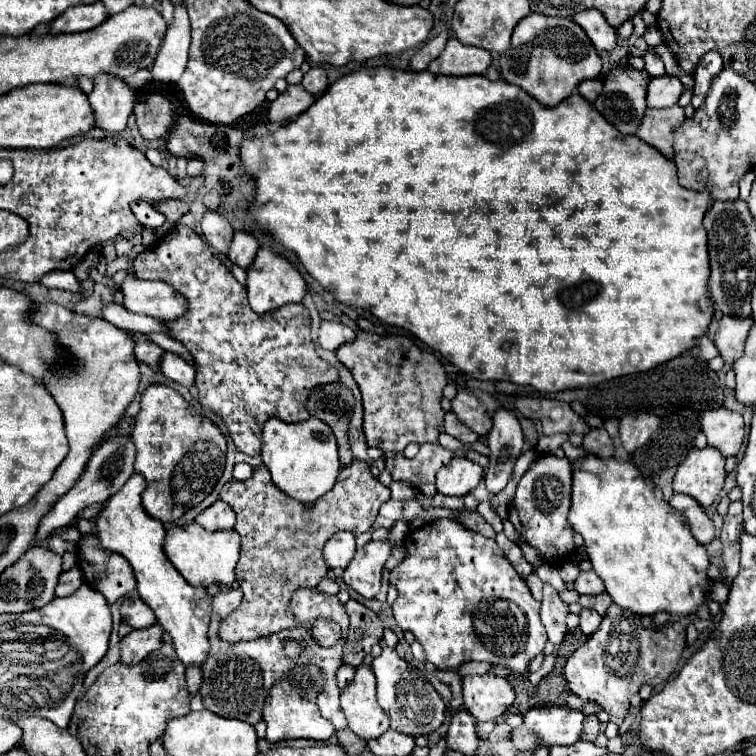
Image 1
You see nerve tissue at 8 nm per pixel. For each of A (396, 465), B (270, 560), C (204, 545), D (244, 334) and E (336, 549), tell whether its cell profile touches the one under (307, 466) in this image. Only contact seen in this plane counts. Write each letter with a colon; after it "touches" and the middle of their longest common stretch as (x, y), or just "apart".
A: apart
B: touches (279, 487)
C: apart
D: touches (279, 419)
E: apart

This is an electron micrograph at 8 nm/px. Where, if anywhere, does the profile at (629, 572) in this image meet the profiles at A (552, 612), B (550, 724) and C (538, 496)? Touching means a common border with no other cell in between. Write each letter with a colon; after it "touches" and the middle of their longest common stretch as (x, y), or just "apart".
A: apart
B: apart
C: touches (571, 500)

